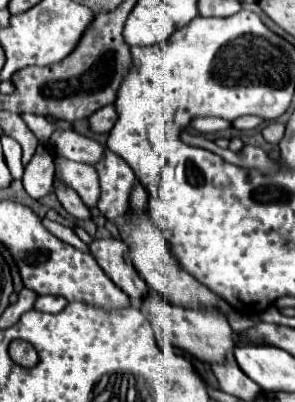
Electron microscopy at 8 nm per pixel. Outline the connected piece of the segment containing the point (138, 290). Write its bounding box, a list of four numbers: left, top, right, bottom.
[91,238,149,306]

